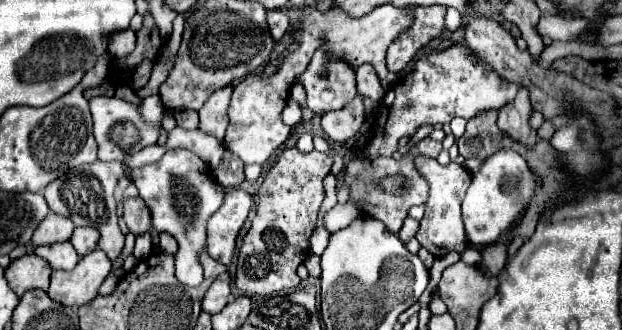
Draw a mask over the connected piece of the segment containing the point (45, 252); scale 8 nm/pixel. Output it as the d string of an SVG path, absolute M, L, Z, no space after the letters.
M59 242L59 244L51 244L51 246L37 246L33 250L33 254L45 258L53 270L71 270L75 268L79 256L73 248L71 242Z

